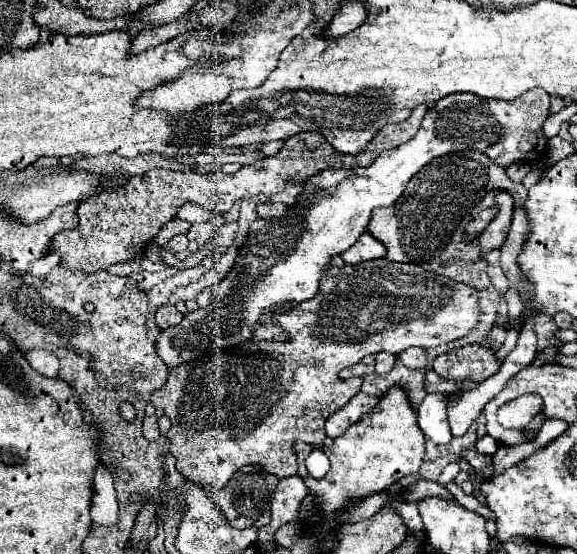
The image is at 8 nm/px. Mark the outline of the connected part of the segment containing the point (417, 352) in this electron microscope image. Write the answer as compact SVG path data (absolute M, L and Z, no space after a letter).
M412 346L408 350L402 350L400 354L396 354L398 362L402 362L408 368L422 368L426 366L426 350L420 346Z

